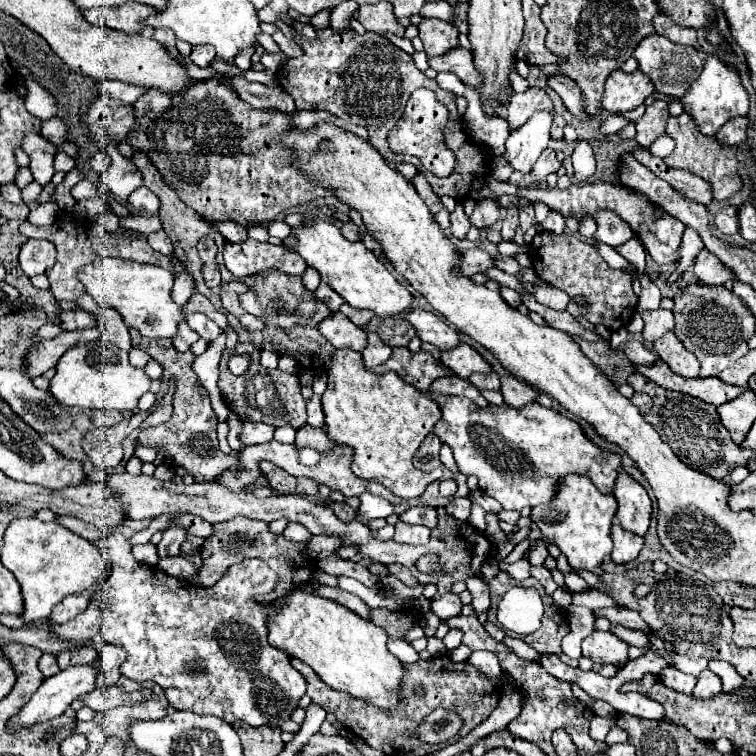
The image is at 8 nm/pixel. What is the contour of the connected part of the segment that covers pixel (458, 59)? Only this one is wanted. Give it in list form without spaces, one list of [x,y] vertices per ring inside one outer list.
[[[457,46],[457,48],[449,50],[443,56],[429,58],[429,66],[433,70],[437,70],[437,72],[453,72],[453,74],[457,74],[457,78],[467,86],[473,86],[473,88],[483,86],[483,74],[475,68],[473,52],[463,48],[463,46]]]

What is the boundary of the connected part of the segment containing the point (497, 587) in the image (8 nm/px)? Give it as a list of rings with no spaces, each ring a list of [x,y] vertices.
[[[499,572],[499,574],[491,580],[491,608],[489,608],[489,622],[493,622],[495,626],[499,626],[499,622],[497,622],[497,604],[499,604],[499,600],[503,598],[505,590],[511,588],[511,586],[515,586],[515,584],[517,584],[517,580],[511,578],[509,574],[503,574],[503,572]]]

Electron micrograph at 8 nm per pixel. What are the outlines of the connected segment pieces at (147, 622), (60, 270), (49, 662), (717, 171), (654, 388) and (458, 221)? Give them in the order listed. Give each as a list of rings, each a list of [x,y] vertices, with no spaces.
[[[107,534],[99,546],[107,552],[113,570],[99,592],[105,594],[103,636],[109,644],[125,648],[127,660],[121,674],[145,682],[153,680],[163,686],[169,704],[177,710],[193,710],[197,714],[215,714],[227,722],[247,722],[249,726],[281,726],[291,720],[301,696],[305,694],[303,676],[291,666],[291,656],[275,648],[267,640],[267,612],[271,604],[257,602],[257,594],[275,590],[279,576],[263,564],[263,560],[243,560],[227,570],[227,574],[211,588],[191,584],[161,572],[155,566],[141,564],[131,554],[131,542],[123,534]]]
[[[61,212],[57,216],[57,220],[51,226],[35,226],[29,220],[23,222],[19,226],[19,232],[25,234],[27,238],[47,238],[49,242],[55,244],[57,248],[57,260],[53,264],[53,268],[47,270],[49,282],[51,282],[51,292],[57,298],[57,302],[63,300],[77,300],[79,296],[87,294],[87,290],[83,288],[83,284],[79,284],[77,272],[79,268],[95,262],[97,256],[121,256],[121,258],[133,258],[137,262],[147,262],[147,264],[159,264],[161,268],[173,270],[173,258],[171,256],[163,256],[159,252],[155,252],[149,242],[145,238],[125,238],[123,234],[117,234],[115,238],[107,236],[107,234],[95,234],[93,232],[93,222],[95,220],[87,220],[87,218],[75,218],[67,212]]]
[[[45,652],[41,658],[39,658],[39,670],[43,674],[43,678],[49,678],[49,676],[55,676],[59,672],[59,666],[57,666],[57,660],[53,654]]]
[[[685,112],[681,116],[669,118],[669,136],[675,140],[675,150],[665,158],[665,164],[669,168],[683,168],[683,170],[689,170],[689,172],[709,180],[713,184],[715,200],[727,200],[743,188],[743,180],[737,172],[739,148],[727,148],[723,144],[719,146],[715,136],[703,136],[699,132],[697,124],[691,120],[691,116]]]
[[[639,372],[629,374],[627,384],[635,392],[645,392],[653,398],[653,408],[645,416],[645,420],[655,426],[661,440],[667,442],[673,448],[673,452],[683,462],[687,462],[693,470],[705,472],[705,474],[713,476],[715,480],[723,480],[725,476],[729,476],[733,472],[733,468],[747,466],[749,460],[755,456],[755,452],[751,452],[749,448],[741,448],[741,444],[731,442],[727,428],[723,428],[723,422],[719,420],[717,406],[707,404],[693,396],[681,394],[681,392],[671,392],[671,390],[659,388],[659,384],[655,384],[653,380],[647,380]]]
[[[459,204],[455,212],[451,212],[451,234],[455,238],[465,238],[467,232],[471,228],[471,222],[469,222],[469,216],[463,212],[463,206]]]

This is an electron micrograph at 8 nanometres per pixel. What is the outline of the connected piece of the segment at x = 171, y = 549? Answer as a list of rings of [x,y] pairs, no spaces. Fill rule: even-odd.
[[[171,524],[165,532],[163,532],[163,540],[157,544],[159,556],[173,556],[173,554],[181,554],[181,542],[187,538],[187,530],[179,524]]]

